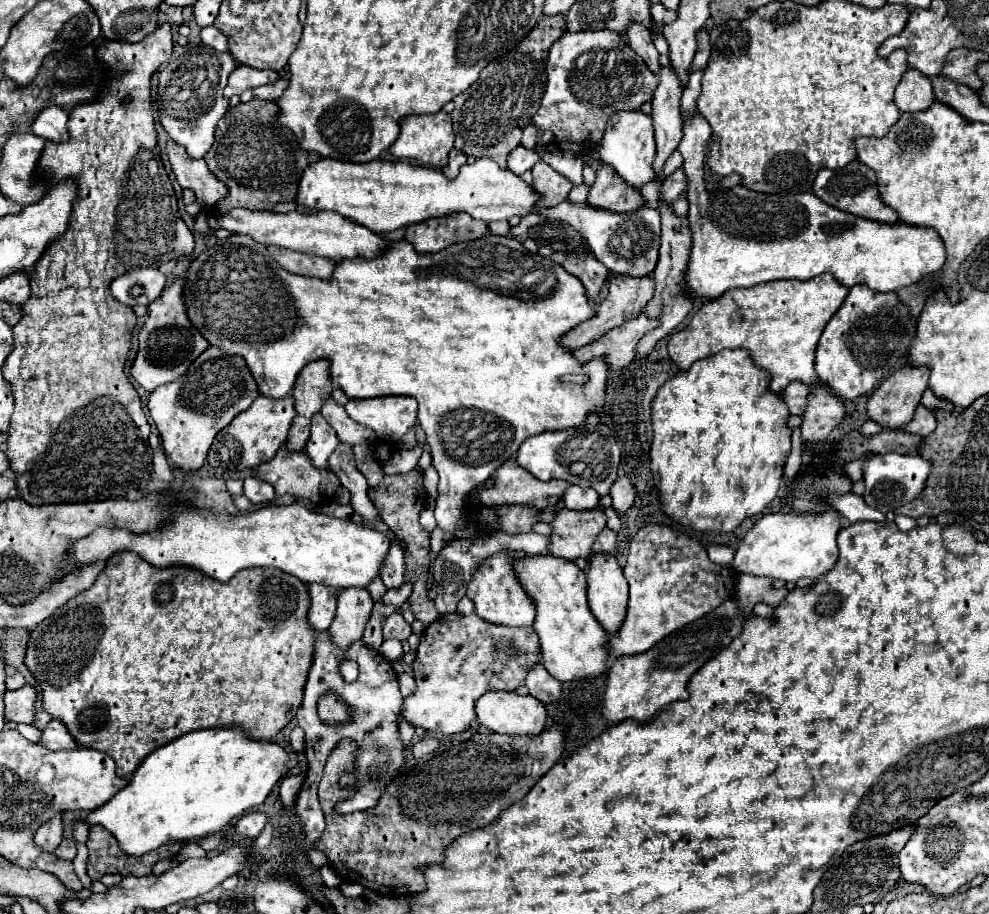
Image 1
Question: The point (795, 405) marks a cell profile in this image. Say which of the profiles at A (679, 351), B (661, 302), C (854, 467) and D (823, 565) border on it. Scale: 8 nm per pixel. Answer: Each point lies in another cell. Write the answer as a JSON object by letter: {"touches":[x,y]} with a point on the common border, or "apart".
{"A":{"touches":[798,381]},"B":"apart","C":"apart","D":"apart"}

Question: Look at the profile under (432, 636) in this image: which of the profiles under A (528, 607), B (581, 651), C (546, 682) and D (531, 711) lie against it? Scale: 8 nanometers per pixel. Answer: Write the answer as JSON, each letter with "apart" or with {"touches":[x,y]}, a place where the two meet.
{"A":{"touches":[500,625]},"B":{"touches":[538,642]},"C":{"touches":[528,670]},"D":{"touches":[483,694]}}

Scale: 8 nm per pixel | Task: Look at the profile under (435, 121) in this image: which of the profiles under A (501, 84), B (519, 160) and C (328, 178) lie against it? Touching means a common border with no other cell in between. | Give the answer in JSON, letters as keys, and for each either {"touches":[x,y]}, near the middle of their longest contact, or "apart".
{"A":{"touches":[453,131]},"B":"apart","C":{"touches":[420,164]}}

